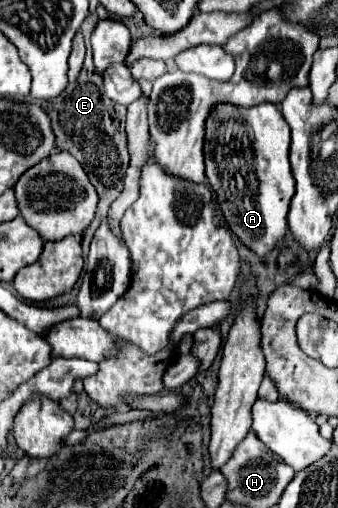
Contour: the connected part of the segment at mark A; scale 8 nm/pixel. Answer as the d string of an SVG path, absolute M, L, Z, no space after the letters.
M219 102L217 106L213 106L205 122L203 154L207 184L217 194L217 202L231 232L259 258L273 252L287 234L289 202L295 194L295 178L289 162L289 126L279 108L271 102L251 108L239 108L227 102Z

